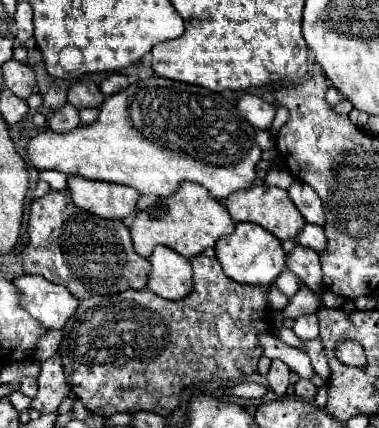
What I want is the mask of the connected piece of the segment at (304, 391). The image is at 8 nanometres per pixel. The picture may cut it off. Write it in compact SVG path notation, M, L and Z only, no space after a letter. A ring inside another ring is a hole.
M299 380L295 384L295 396L299 398L305 398L305 400L313 400L317 394L317 388L313 386L313 382L307 382L307 380Z

